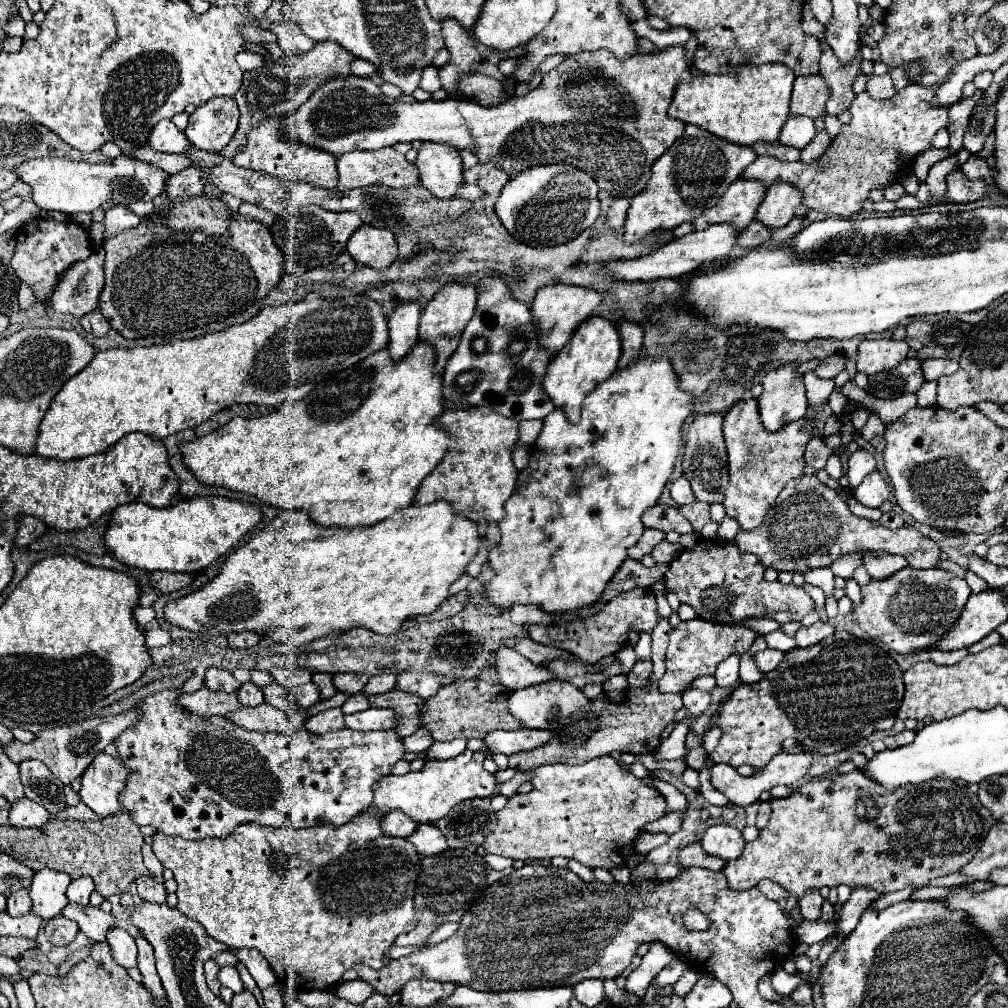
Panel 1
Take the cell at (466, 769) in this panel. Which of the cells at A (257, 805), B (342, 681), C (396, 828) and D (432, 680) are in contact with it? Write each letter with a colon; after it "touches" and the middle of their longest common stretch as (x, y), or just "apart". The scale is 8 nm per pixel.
A: touches (373, 792)
B: apart
C: touches (403, 814)
D: apart

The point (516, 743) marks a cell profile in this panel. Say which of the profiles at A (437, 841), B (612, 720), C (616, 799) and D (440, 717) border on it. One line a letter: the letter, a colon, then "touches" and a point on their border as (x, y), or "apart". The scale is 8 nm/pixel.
A: apart
B: touches (534, 748)
C: apart
D: touches (502, 729)

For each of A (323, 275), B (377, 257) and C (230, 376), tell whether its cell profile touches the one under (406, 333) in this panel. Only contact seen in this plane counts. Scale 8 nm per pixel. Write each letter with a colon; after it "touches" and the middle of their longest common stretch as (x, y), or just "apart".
A: apart
B: apart
C: touches (388, 330)

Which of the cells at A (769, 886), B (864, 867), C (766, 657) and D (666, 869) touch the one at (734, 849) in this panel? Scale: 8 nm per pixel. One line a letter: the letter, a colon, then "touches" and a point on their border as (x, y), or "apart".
A: apart
B: touches (739, 855)
C: apart
D: apart

